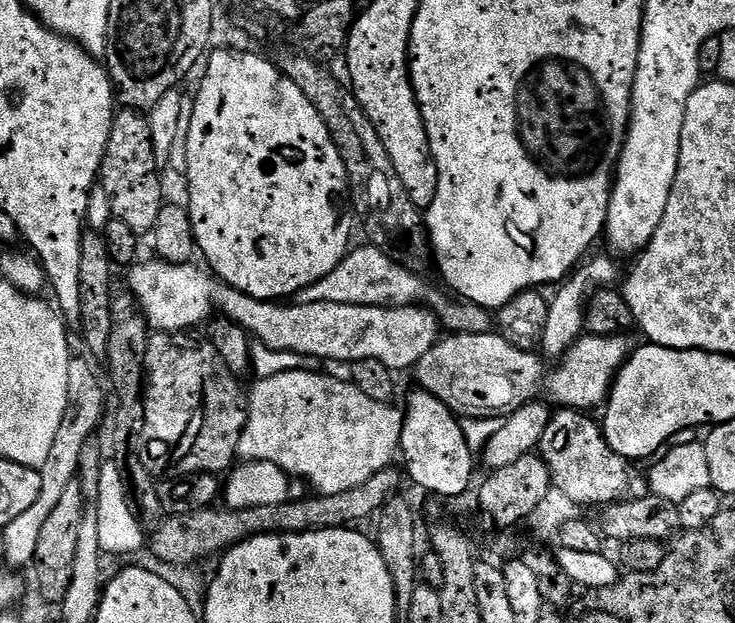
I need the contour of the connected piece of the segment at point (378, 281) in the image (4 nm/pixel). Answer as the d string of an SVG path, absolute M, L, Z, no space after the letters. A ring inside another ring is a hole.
M365 246L353 247L348 255L318 282L306 286L298 297L301 304L314 302L334 302L342 306L378 306L379 308L402 308L405 306L427 305L435 312L437 321L445 333L478 334L489 331L490 312L487 308L479 308L467 300L443 296L440 292L428 292L428 284L423 275L411 272L402 267L394 258L386 255L381 248Z

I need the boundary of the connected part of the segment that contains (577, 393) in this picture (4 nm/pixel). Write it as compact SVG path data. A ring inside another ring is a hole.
M585 334L564 353L560 364L548 376L547 399L553 405L577 410L599 409L607 401L612 384L620 372L620 367L632 355L633 345L628 345L629 337L621 334L618 336L594 336Z

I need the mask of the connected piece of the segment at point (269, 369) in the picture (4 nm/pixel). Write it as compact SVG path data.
M256 342L252 345L252 363L251 371L256 371L256 376L260 381L253 386L252 392L247 393L248 402L248 425L244 427L244 433L240 439L239 459L244 462L263 462L266 464L277 464L289 477L295 478L297 481L305 480L308 484L313 484L315 491L321 496L329 496L330 494L342 494L342 490L354 490L354 486L362 486L362 482L366 482L366 478L370 478L374 474L378 474L381 470L389 467L393 463L392 459L397 459L400 452L400 435L404 429L404 418L401 409L392 408L391 403L383 404L382 402L374 402L374 398L366 398L366 394L362 394L362 390L358 390L356 385L347 379L335 380L332 376L323 376L320 372L296 372L300 367L306 364L305 357L299 356L297 352L290 350L274 350L270 346Z

